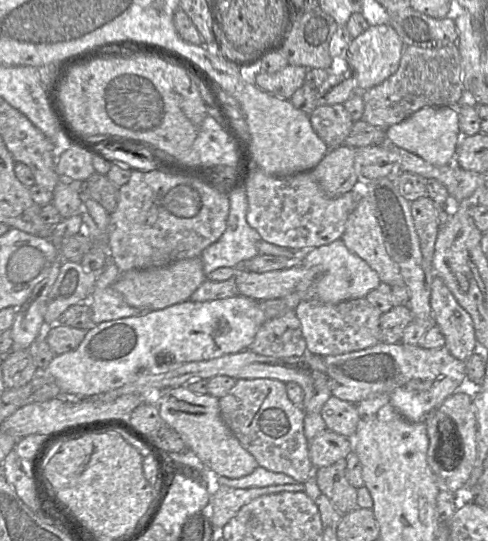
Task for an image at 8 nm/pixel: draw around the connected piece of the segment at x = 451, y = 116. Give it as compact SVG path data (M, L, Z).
M445 106L422 108L402 122L388 127L384 132L385 138L395 146L436 166L454 163L456 147L462 137L457 108Z

